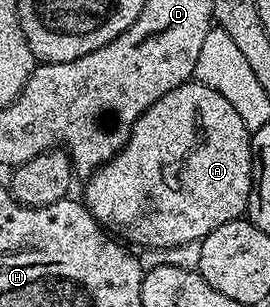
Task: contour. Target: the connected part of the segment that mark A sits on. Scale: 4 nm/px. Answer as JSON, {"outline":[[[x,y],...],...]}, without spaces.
{"outline":[[[191,79],[185,85],[168,91],[168,95],[164,95],[156,103],[152,103],[152,107],[148,107],[148,111],[144,111],[144,115],[140,115],[140,119],[136,119],[125,147],[111,161],[105,161],[102,166],[85,178],[86,197],[84,196],[84,204],[92,216],[101,223],[103,229],[131,246],[143,245],[142,249],[146,251],[151,249],[166,250],[180,244],[201,242],[202,238],[208,236],[212,231],[216,231],[216,227],[224,227],[224,223],[239,220],[246,212],[250,192],[254,186],[254,156],[250,146],[251,132],[244,123],[244,119],[240,119],[236,107],[232,107],[232,103],[228,103],[228,99],[224,99],[224,95],[212,91],[212,87],[204,87],[198,81]]]}

